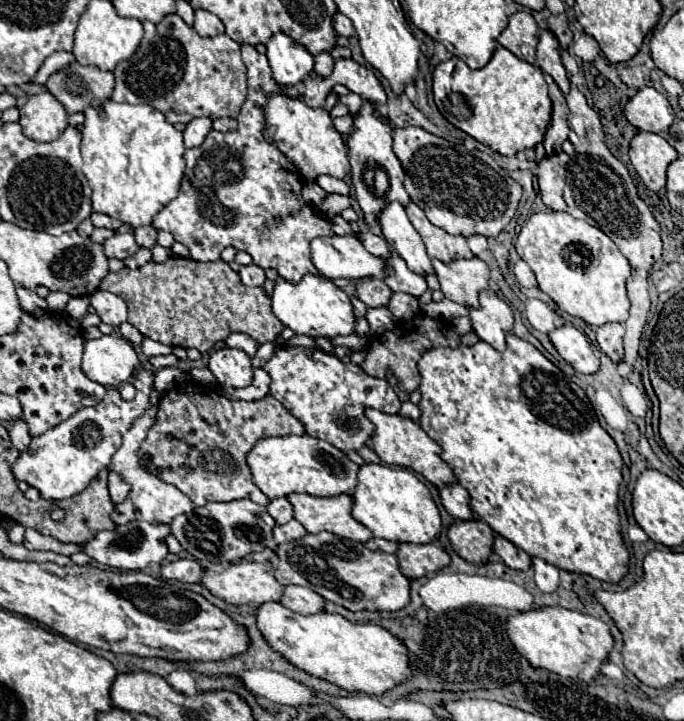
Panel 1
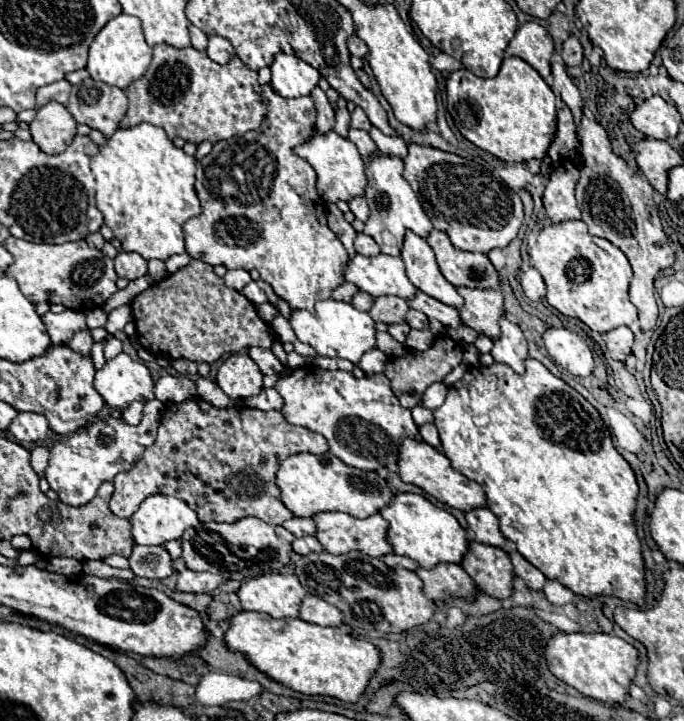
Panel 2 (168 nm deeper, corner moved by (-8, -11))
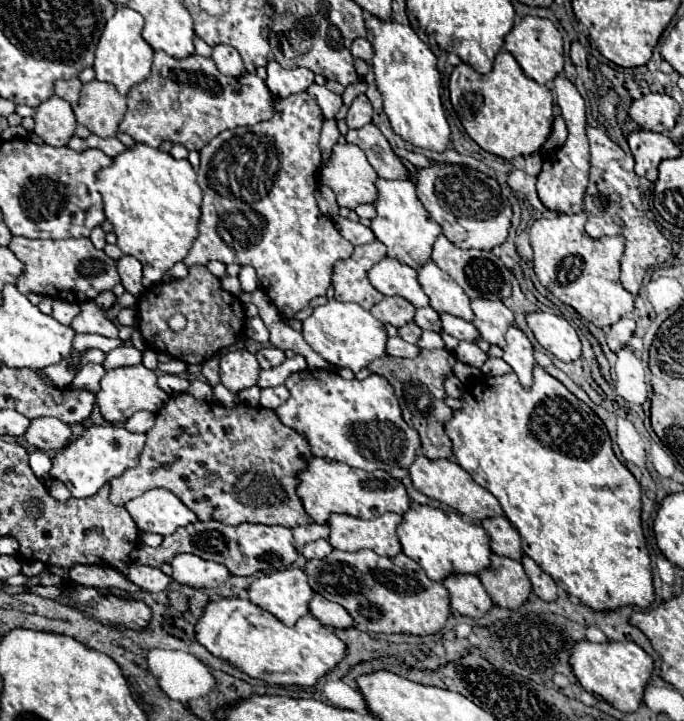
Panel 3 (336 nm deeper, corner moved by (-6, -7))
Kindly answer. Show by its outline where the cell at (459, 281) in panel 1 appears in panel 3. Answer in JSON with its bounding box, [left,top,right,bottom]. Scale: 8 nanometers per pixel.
[471,299,513,347]

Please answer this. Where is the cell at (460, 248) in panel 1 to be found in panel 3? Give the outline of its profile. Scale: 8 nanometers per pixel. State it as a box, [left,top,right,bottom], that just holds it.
[431,235,511,299]

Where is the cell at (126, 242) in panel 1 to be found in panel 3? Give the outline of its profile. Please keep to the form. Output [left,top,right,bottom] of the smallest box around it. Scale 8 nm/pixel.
[117,255,145,297]

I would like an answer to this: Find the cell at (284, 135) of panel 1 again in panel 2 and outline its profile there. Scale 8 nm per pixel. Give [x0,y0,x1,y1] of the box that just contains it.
[295,131,367,201]

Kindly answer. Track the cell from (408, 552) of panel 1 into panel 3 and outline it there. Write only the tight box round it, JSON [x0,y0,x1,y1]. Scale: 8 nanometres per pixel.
[441,575,493,617]

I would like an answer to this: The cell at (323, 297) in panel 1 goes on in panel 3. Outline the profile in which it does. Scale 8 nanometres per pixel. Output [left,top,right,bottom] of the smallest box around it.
[303,299,387,373]

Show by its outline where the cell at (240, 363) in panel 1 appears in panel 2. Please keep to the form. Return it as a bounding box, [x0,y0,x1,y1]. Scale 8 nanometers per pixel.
[217,353,263,399]

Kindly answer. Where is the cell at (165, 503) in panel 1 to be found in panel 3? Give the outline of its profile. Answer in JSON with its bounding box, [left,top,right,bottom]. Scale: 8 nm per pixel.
[125,489,197,535]

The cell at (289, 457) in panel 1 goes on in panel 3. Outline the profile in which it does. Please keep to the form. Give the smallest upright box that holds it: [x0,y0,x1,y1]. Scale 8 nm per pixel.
[297,459,411,523]

